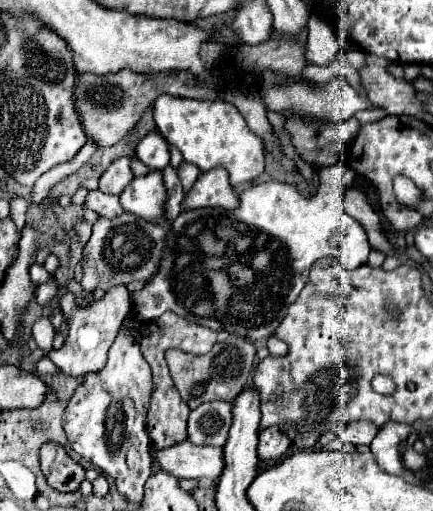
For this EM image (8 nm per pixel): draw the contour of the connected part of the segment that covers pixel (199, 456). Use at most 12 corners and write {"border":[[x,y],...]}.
{"border":[[188,440],[154,450],[152,460],[176,478],[216,482],[220,446]]}

